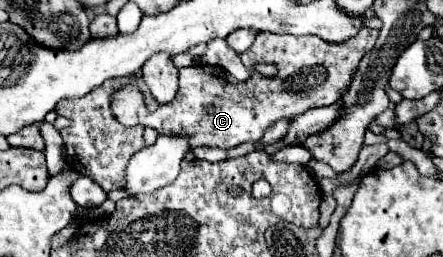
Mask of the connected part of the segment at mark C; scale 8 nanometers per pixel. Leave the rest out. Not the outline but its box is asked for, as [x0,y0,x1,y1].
[143,28,379,148]

